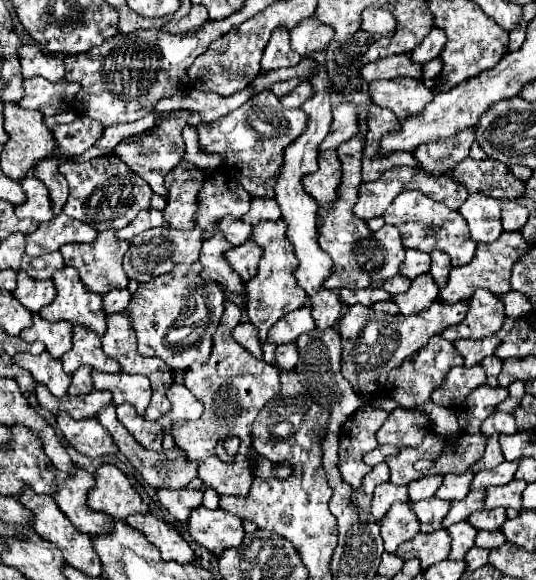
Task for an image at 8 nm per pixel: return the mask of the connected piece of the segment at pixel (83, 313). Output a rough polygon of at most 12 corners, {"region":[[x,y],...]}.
{"region":[[77,269],[55,273],[57,295],[39,311],[105,333],[101,295],[89,293]]}

